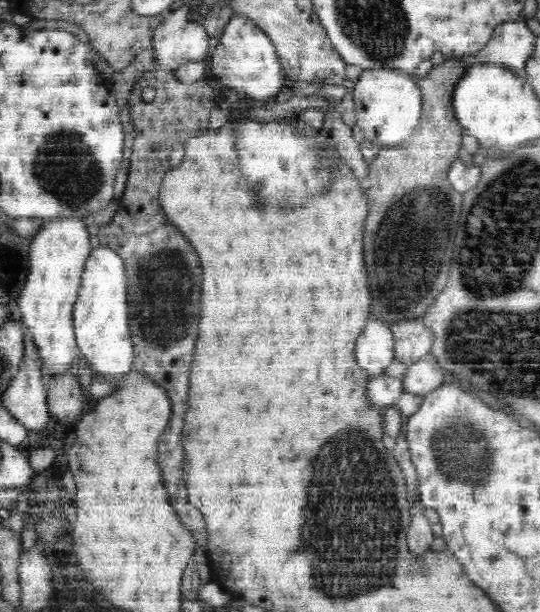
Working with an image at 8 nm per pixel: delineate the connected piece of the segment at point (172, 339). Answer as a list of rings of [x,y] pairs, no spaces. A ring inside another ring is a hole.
[[[155,68],[147,71],[138,80],[130,94],[128,111],[134,127],[134,151],[127,184],[123,195],[116,202],[118,209],[108,227],[99,229],[100,245],[114,250],[126,266],[127,312],[130,318],[130,334],[134,342],[135,358],[133,369],[148,376],[155,384],[162,385],[172,399],[172,417],[168,429],[162,433],[158,443],[158,461],[164,473],[166,487],[172,497],[172,505],[180,515],[182,523],[194,533],[198,541],[190,566],[199,572],[200,583],[207,584],[210,567],[206,559],[206,525],[192,523],[196,511],[190,507],[186,497],[186,483],[182,479],[182,425],[188,409],[188,377],[190,363],[194,357],[194,343],[200,319],[200,285],[202,269],[194,249],[190,249],[184,234],[165,217],[159,204],[159,188],[170,169],[162,155],[172,153],[174,143],[183,144],[198,131],[208,129],[210,111],[221,99],[219,89],[207,79],[186,85],[181,83],[174,71]],[[144,88],[156,90],[153,102],[146,104],[141,95]],[[218,91],[218,93],[216,93]],[[160,143],[160,155],[154,155],[154,145]],[[186,347],[186,349],[184,349]],[[192,519],[192,521],[190,521]]]

